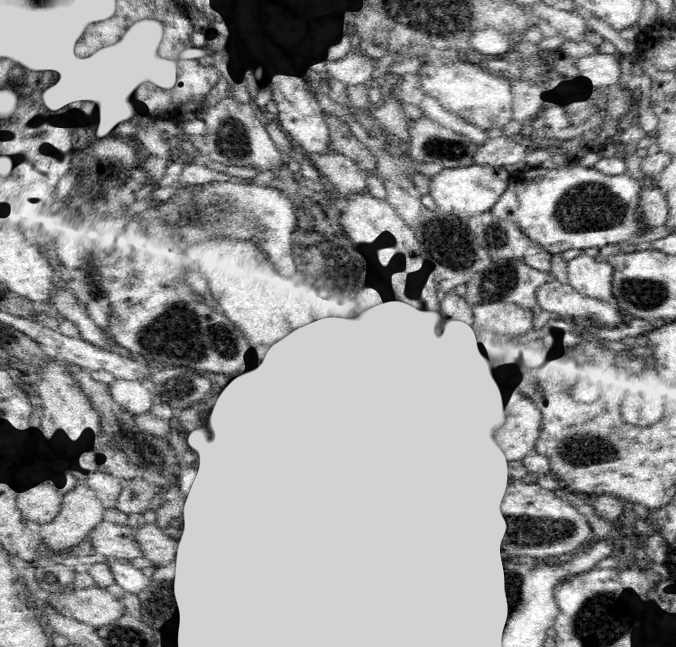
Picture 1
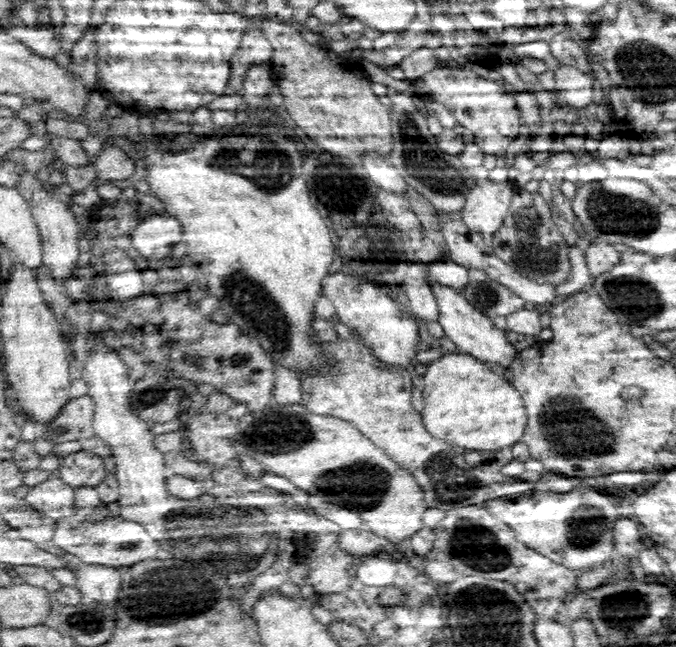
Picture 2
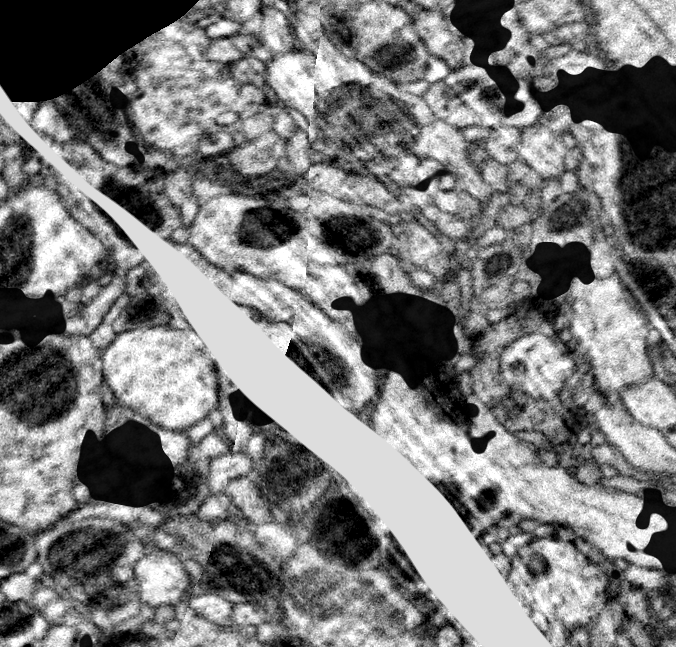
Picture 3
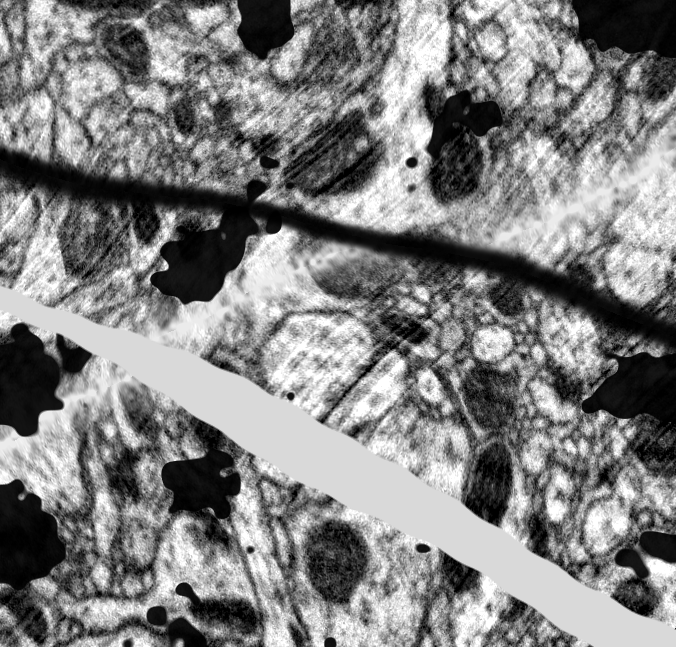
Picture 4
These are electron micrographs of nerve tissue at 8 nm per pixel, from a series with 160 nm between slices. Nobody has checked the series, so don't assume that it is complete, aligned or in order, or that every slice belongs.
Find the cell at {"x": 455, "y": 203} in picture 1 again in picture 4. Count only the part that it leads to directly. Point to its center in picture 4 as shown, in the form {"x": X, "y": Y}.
{"x": 494, "y": 341}

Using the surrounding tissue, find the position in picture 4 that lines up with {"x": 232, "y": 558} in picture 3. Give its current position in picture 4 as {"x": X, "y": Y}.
{"x": 500, "y": 291}

